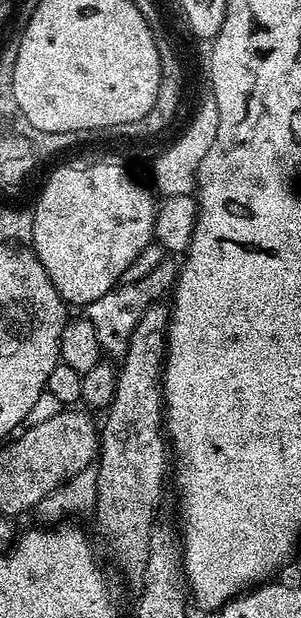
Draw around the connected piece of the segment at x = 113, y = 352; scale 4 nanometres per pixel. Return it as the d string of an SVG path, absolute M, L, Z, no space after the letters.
M159 245L149 246L136 261L135 271L140 271L140 276L134 282L124 282L112 288L96 302L85 305L84 316L88 319L98 337L99 346L103 355L109 359L122 360L127 352L129 338L135 330L142 314L149 305L157 301L164 290L173 285L178 266L177 259L172 257L167 249Z

